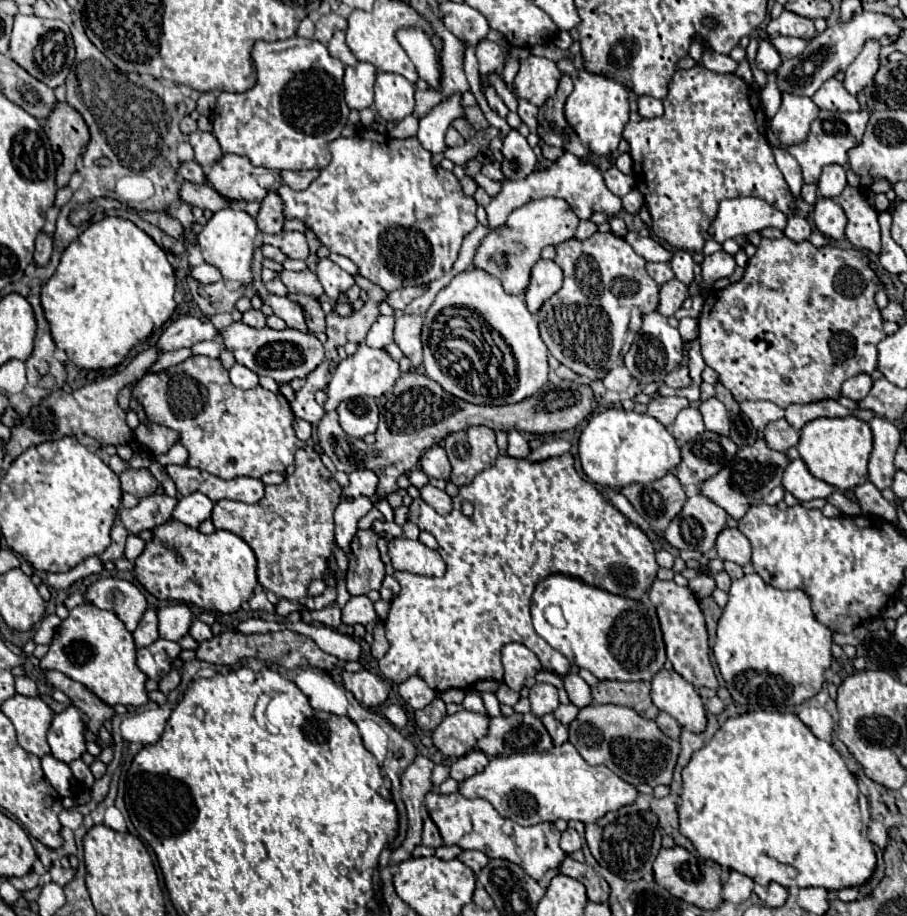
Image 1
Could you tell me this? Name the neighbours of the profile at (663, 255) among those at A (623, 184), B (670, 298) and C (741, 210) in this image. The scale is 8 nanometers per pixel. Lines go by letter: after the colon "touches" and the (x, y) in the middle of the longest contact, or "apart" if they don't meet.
A: apart
B: apart
C: apart

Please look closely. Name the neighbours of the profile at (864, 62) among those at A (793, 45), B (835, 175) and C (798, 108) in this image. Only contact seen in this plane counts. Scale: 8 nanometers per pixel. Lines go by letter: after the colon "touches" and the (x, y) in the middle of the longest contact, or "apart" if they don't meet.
A: apart
B: apart
C: apart

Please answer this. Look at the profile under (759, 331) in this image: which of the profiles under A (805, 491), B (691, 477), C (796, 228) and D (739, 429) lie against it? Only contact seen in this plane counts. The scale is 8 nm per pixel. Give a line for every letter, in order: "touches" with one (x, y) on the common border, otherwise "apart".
A: apart
B: apart
C: touches (794, 240)
D: touches (729, 391)

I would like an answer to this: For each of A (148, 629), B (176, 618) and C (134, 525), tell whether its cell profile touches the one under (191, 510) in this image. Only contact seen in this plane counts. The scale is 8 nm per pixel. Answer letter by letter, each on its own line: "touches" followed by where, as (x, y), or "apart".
A: apart
B: apart
C: touches (173, 509)

